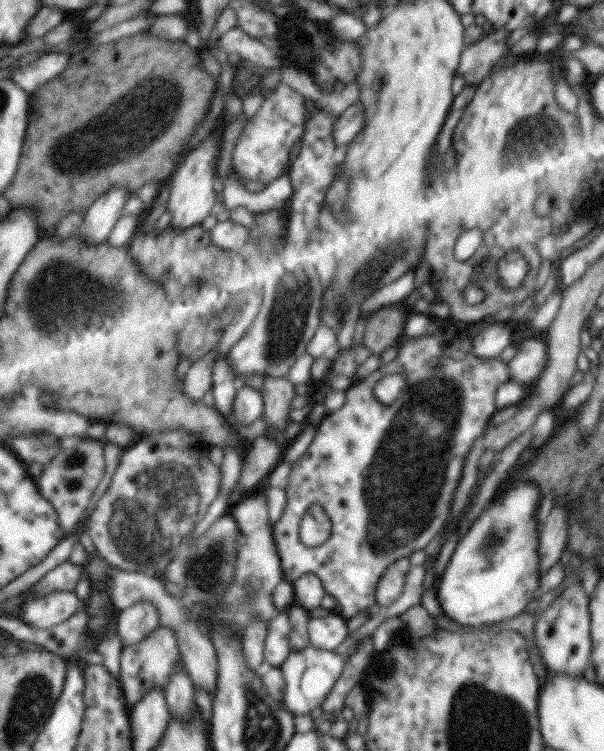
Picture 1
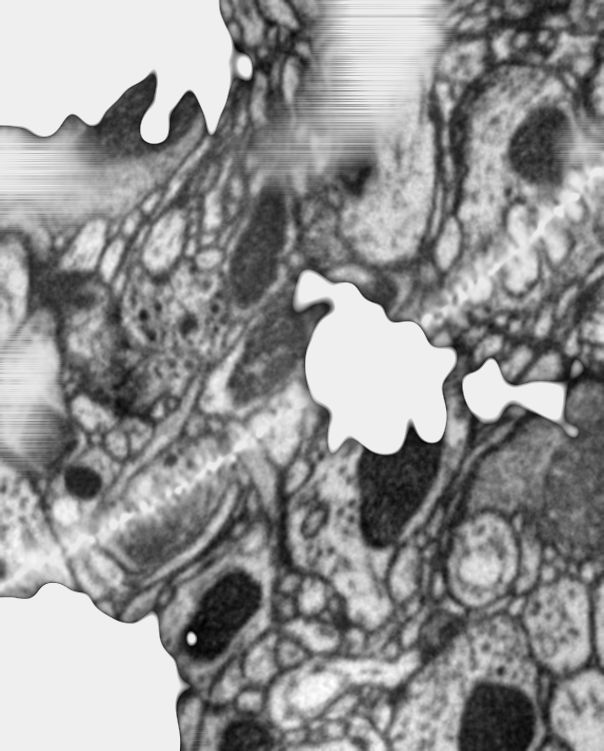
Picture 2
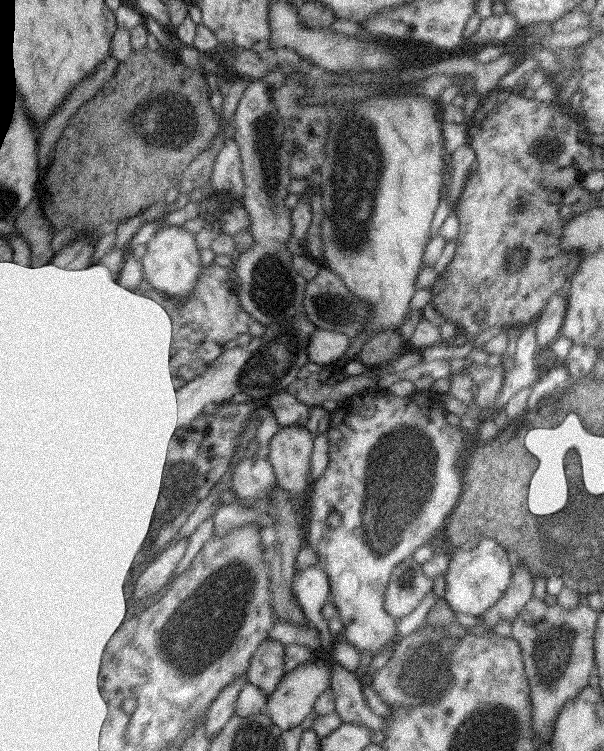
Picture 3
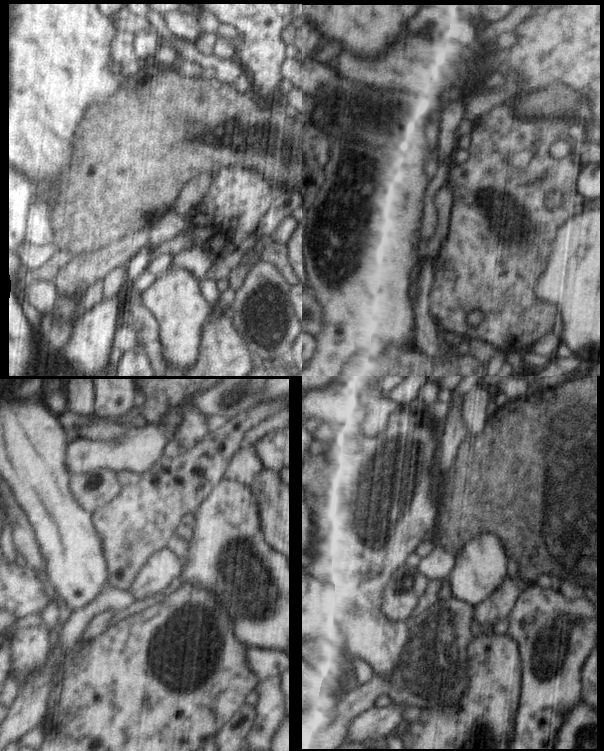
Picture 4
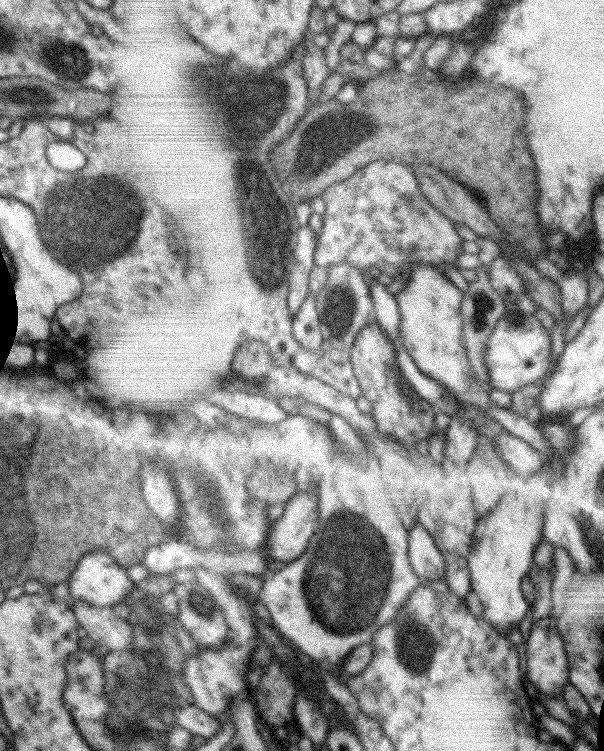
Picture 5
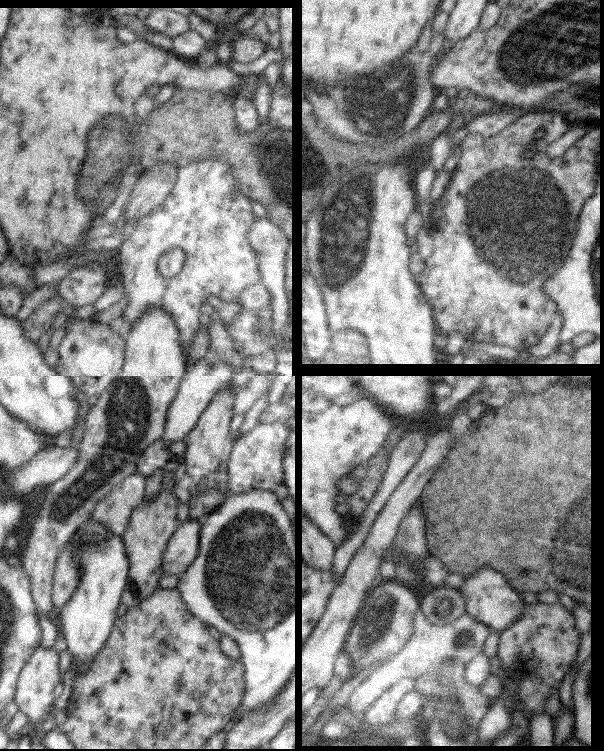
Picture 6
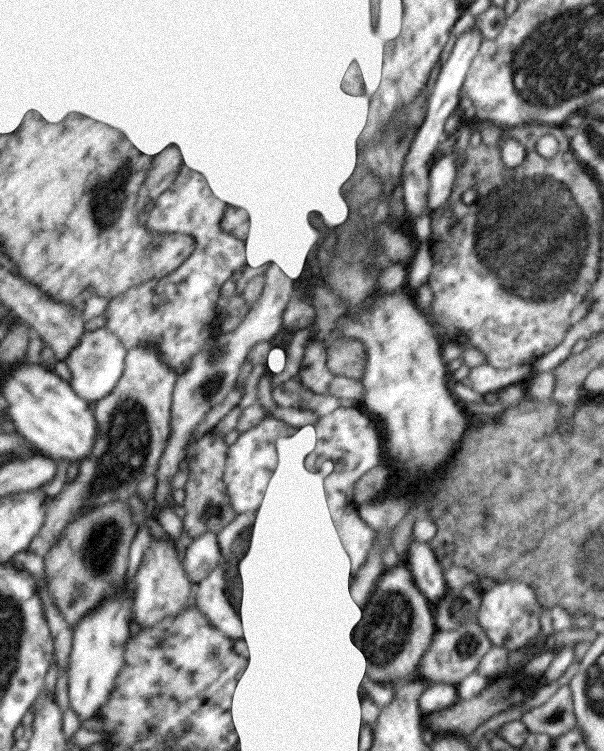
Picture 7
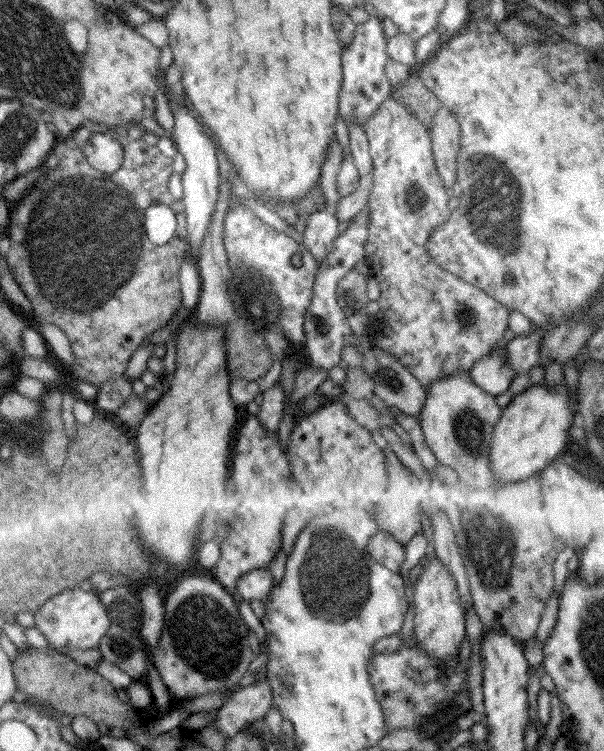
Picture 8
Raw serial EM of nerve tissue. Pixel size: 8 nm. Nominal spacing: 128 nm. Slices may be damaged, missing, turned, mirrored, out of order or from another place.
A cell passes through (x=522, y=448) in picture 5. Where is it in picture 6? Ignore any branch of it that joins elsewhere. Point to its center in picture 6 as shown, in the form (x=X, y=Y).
(x=50, y=467)

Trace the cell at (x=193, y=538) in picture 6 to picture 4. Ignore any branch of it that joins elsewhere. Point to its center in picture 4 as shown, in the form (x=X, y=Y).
(x=164, y=569)

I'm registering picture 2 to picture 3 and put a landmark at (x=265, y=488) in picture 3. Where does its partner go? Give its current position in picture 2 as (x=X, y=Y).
(x=258, y=511)

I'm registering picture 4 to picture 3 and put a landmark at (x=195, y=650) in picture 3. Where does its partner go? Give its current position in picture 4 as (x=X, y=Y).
(x=192, y=665)

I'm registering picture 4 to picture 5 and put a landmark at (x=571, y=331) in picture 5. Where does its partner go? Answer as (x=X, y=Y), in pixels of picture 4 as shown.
(x=46, y=330)

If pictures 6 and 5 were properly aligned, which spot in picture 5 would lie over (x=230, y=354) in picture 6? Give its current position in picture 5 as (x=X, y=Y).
(x=357, y=333)

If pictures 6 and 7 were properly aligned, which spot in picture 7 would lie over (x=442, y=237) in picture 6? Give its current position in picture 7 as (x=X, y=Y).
(x=451, y=252)

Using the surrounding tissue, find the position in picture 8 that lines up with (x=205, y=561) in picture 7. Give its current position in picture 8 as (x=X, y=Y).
(x=393, y=554)

